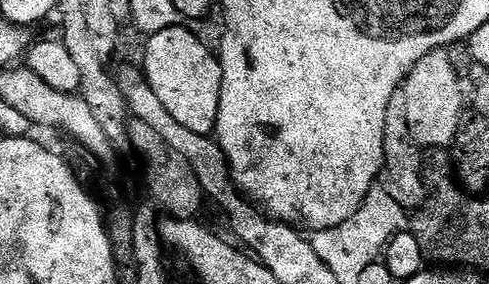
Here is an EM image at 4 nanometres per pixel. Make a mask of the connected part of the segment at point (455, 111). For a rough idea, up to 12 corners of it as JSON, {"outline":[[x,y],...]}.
{"outline":[[447,50],[402,84],[421,148],[451,148],[466,110]]}

